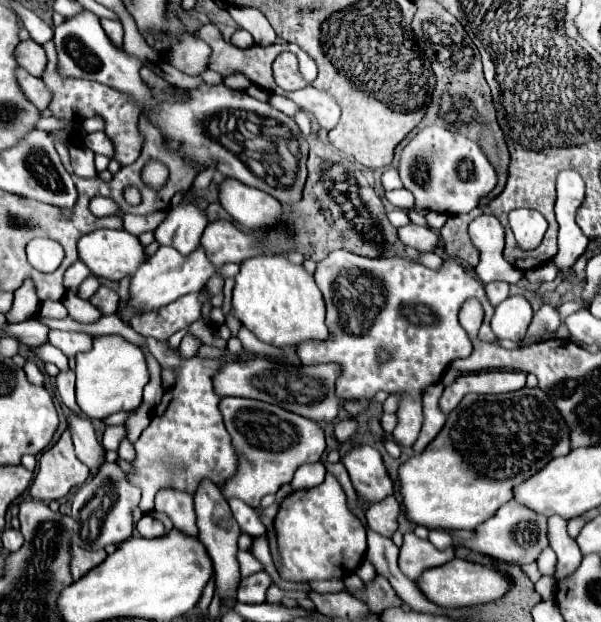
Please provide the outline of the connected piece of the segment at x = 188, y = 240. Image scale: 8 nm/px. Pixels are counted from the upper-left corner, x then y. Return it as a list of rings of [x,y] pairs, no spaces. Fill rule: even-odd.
[[[181,202],[169,210],[153,234],[161,246],[173,246],[181,254],[191,254],[199,246],[205,226],[207,214],[195,202]]]

